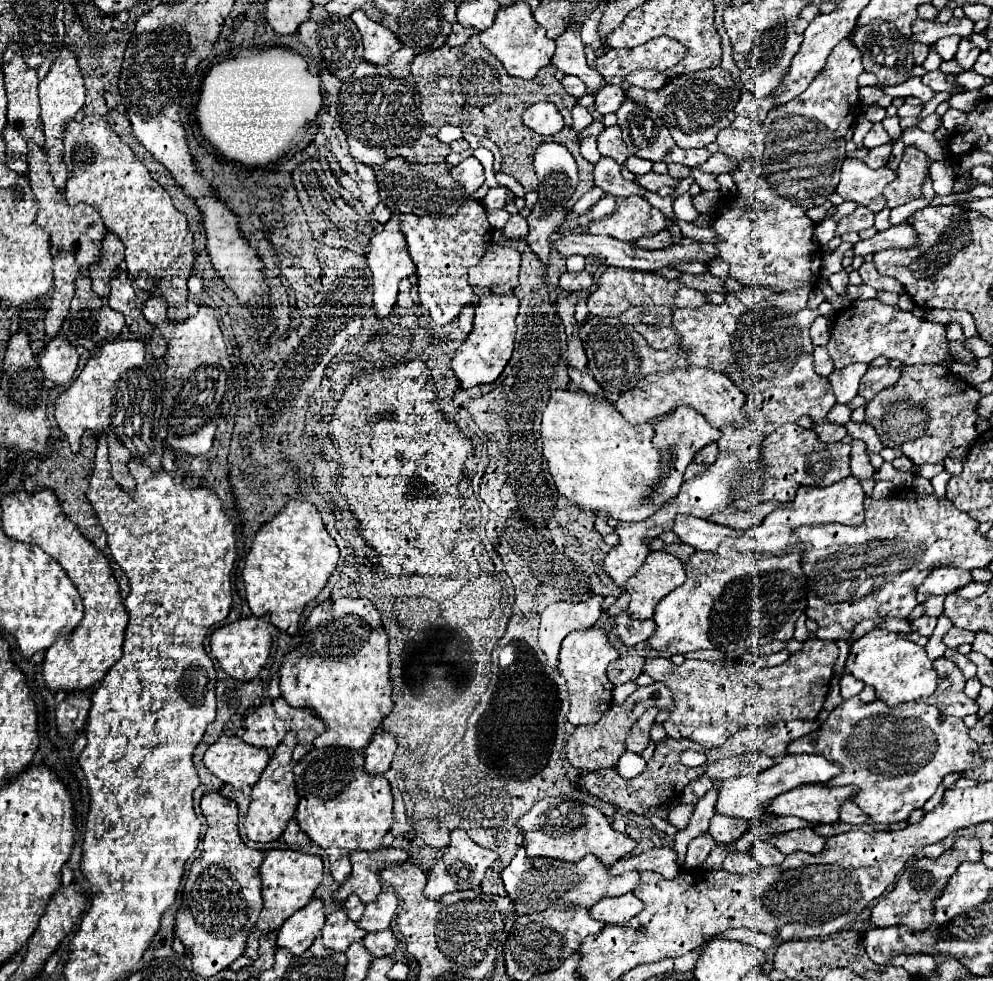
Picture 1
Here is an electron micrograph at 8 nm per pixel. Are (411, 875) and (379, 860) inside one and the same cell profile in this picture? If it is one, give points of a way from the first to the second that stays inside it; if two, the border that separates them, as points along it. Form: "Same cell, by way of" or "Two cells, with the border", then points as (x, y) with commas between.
Two cells, with the border (384, 886), (380, 879), (381, 872), (385, 870), (385, 868), (388, 868), (390, 865), (409, 862)

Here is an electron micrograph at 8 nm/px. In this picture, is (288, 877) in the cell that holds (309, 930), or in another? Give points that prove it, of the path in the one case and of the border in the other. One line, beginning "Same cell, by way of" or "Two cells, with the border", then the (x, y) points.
Two cells, with the border (278, 931), (285, 923), (285, 920), (293, 917), (295, 912), (307, 906), (314, 897)

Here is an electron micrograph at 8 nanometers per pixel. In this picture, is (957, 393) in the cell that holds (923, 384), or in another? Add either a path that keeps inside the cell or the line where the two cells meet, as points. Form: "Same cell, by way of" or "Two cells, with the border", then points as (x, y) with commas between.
Same cell, by way of (940, 385)

